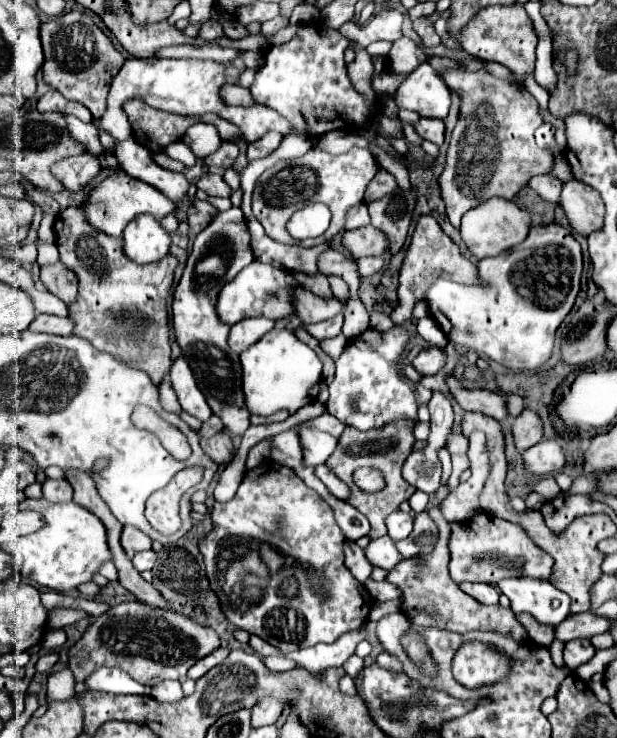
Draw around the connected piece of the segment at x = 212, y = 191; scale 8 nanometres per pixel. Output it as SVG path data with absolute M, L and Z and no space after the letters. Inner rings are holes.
M211 173L203 175L203 177L197 181L197 187L199 187L201 191L205 191L207 195L215 195L215 197L229 197L229 193L231 193L231 189L229 189L227 183L223 181L223 177L221 177L221 175L211 175Z

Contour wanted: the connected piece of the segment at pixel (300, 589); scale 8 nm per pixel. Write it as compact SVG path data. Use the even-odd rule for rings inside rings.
M270 462L261 463L247 470L237 489L237 495L227 503L215 503L211 509L211 531L199 539L199 551L205 561L205 571L211 589L219 595L221 611L227 621L245 631L233 631L235 639L247 643L249 633L261 637L281 653L297 651L299 647L311 647L317 643L333 643L343 633L355 631L365 625L371 611L369 599L363 593L363 585L353 579L343 563L343 533L333 519L331 507L309 489L289 467ZM265 543L277 551L283 559L279 571L271 571L263 565L259 549L253 545Z

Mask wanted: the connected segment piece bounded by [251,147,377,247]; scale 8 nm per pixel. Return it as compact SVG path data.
M355 147L343 155L329 155L319 149L309 149L305 157L297 161L281 161L259 177L259 183L253 191L253 205L251 205L253 215L259 219L269 237L283 243L293 243L285 231L285 225L291 219L291 215L309 203L325 203L333 213L333 223L321 237L299 243L301 247L315 247L343 231L347 209L363 201L363 193L369 181L375 177L375 173L377 173L377 159L367 149Z

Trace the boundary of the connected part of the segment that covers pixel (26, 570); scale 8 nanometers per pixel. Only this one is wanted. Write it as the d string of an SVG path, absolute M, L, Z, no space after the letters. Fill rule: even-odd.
M25 499L19 509L39 511L47 525L37 533L21 537L19 551L23 553L21 575L47 589L59 593L73 593L79 583L91 581L103 561L111 561L107 533L103 523L87 509L69 503L47 503L45 499Z

